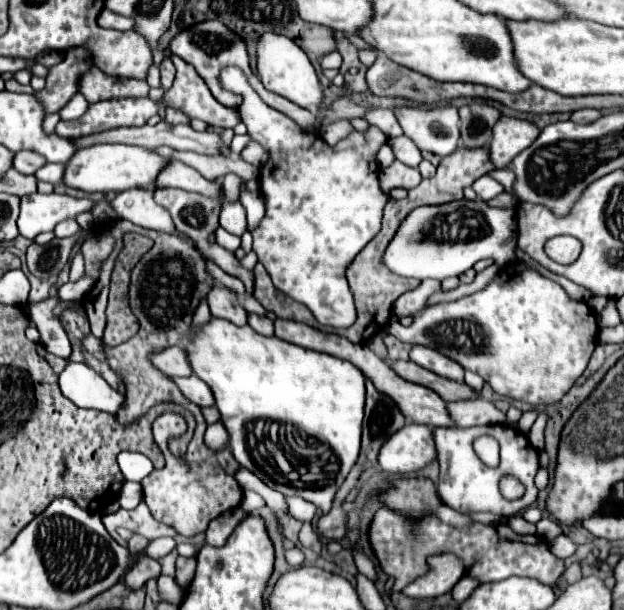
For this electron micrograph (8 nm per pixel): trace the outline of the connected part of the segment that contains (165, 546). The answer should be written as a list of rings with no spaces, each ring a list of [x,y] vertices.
[[[158,538],[158,540],[154,540],[154,542],[150,542],[146,546],[146,554],[150,558],[162,558],[174,548],[176,548],[176,540],[174,538]]]

